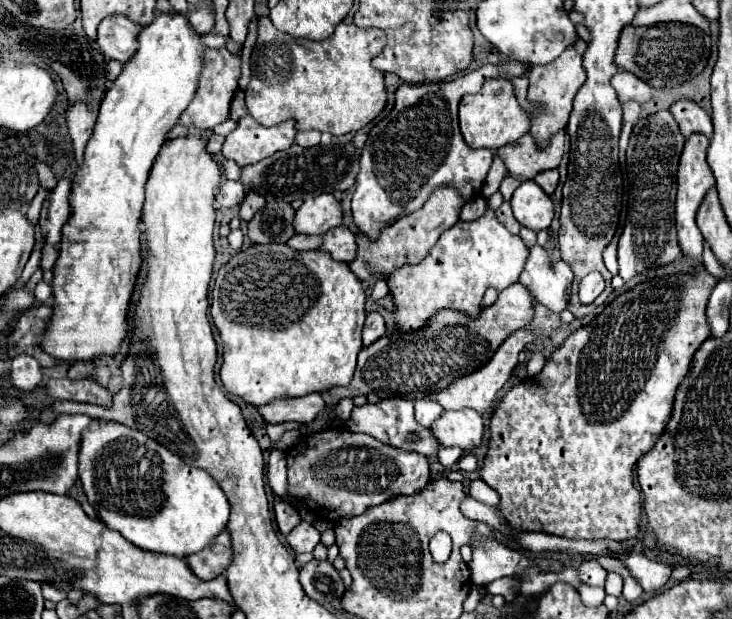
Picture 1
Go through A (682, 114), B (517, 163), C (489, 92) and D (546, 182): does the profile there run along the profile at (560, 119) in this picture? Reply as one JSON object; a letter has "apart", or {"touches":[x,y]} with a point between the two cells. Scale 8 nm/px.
{"A":"apart","B":{"touches":[549,137]},"C":{"touches":[530,122]},"D":"apart"}

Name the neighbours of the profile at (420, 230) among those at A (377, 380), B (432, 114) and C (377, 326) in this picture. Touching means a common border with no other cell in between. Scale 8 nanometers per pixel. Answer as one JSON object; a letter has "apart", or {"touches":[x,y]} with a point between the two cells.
{"A":"apart","B":{"touches":[427,199]},"C":"apart"}

